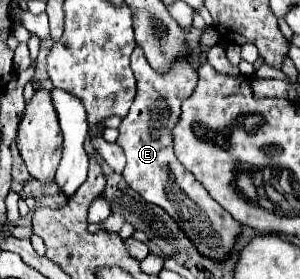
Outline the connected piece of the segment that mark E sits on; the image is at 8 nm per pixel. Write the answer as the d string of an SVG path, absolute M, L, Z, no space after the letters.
M138 47L132 53L132 71L138 81L138 91L128 115L118 127L120 137L116 141L126 155L126 167L122 175L126 183L148 203L154 203L172 215L172 219L184 229L190 241L196 243L200 253L220 261L232 249L234 239L240 233L240 223L236 223L232 215L228 215L228 211L224 211L196 181L196 177L182 167L172 145L172 129L180 121L182 113L180 105L194 91L198 73L192 67L188 55L178 57L178 61L174 61L168 71L160 73L150 67Z

